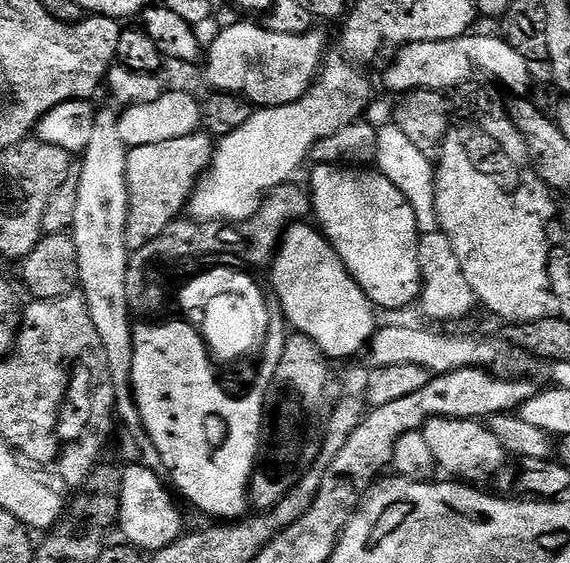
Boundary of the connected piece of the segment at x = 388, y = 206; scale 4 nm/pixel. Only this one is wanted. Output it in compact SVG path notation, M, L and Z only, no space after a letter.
M316 164L313 169L310 195L312 198L312 211L314 213L315 223L318 225L320 231L323 232L324 237L331 242L332 249L342 258L342 262L346 266L346 270L349 274L356 279L358 286L364 289L365 294L368 295L369 300L372 301L377 309L404 308L407 304L415 305L420 299L420 259L418 258L418 250L420 249L420 237L422 233L418 230L418 226L416 225L414 210L410 206L410 202L406 202L402 190L398 190L398 186L394 186L394 182L390 182L390 178L386 178L383 172L379 170L369 170L364 166Z

